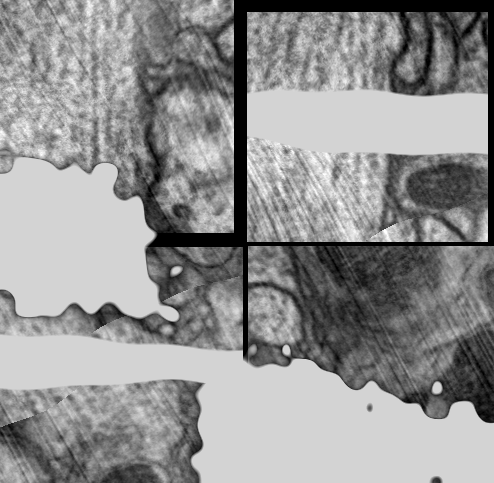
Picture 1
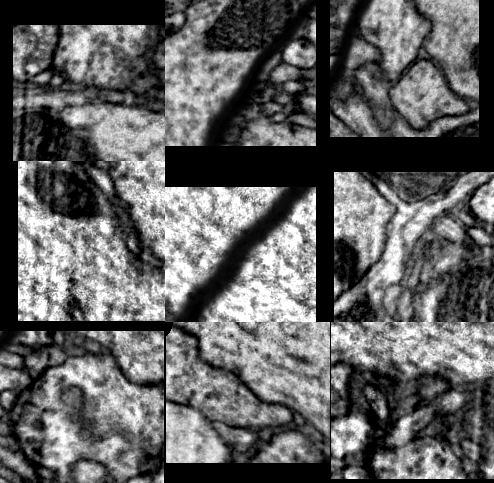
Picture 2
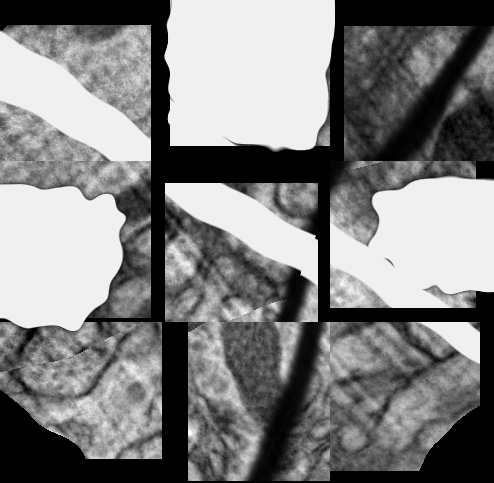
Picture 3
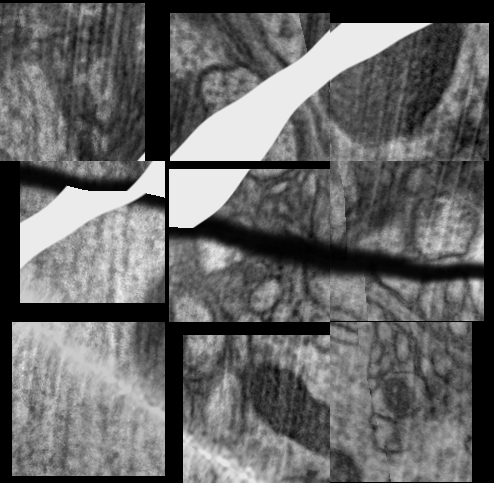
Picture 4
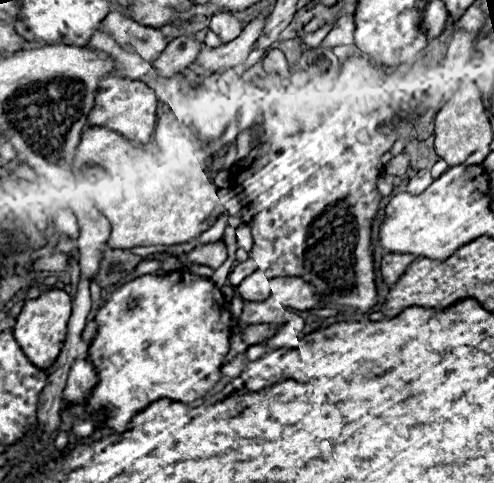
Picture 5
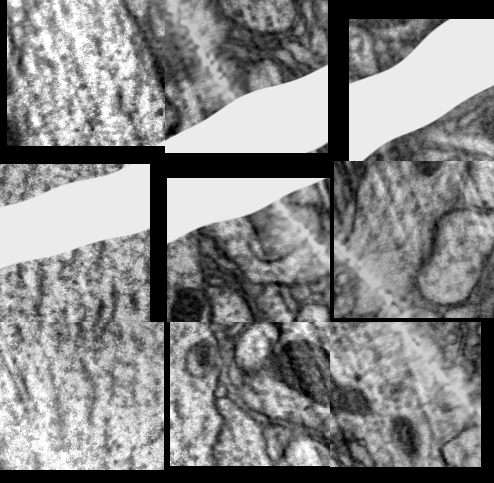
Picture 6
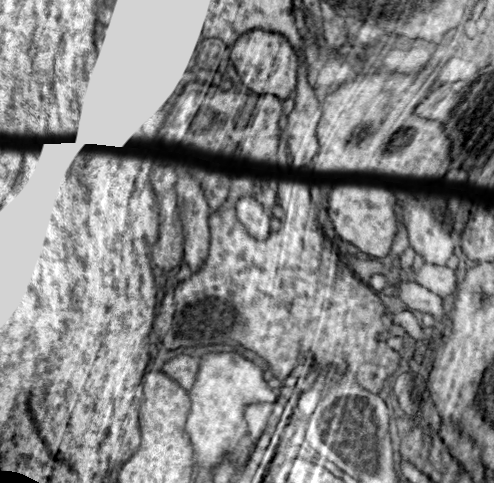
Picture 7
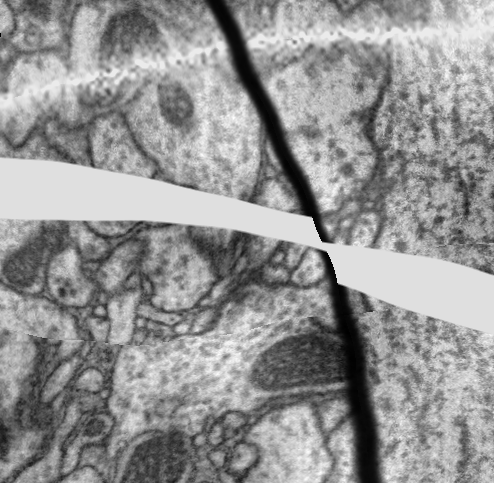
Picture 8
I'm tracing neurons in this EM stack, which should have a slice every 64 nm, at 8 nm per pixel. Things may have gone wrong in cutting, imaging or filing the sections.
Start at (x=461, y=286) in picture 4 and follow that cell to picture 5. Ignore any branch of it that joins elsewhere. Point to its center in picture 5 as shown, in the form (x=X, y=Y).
(x=181, y=51)

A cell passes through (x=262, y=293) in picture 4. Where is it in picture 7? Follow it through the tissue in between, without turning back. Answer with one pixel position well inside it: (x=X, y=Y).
(x=257, y=221)

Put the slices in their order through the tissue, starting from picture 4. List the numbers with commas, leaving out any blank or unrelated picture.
4, 3, 6, 2, 5, 8, 1, 7

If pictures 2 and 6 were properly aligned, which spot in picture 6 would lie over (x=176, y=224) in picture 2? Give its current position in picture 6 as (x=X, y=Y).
(x=114, y=388)

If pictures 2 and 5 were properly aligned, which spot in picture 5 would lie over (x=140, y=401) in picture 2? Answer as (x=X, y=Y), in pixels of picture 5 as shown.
(x=144, y=390)

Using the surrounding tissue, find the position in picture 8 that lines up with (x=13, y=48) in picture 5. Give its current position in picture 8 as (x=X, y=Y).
(x=66, y=46)

